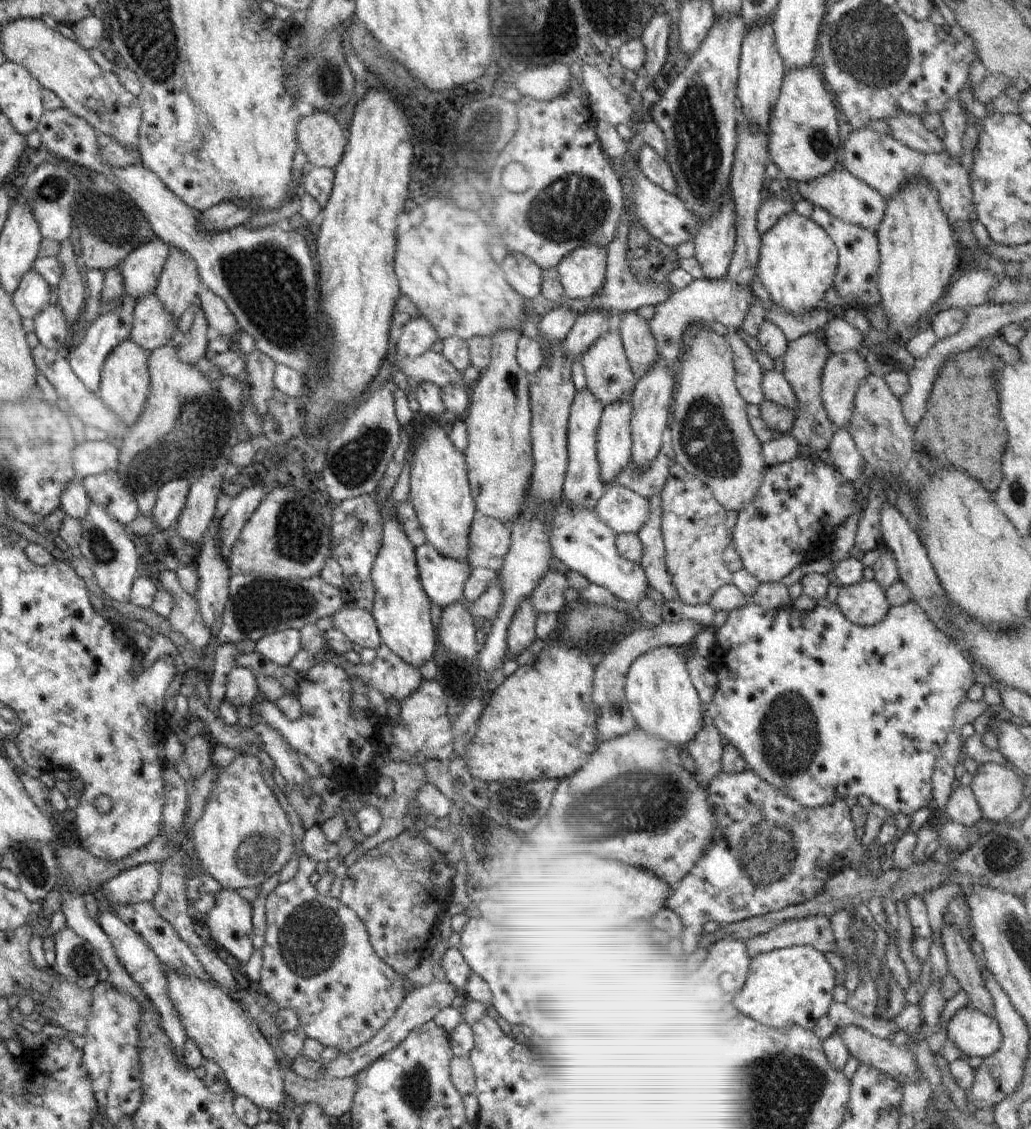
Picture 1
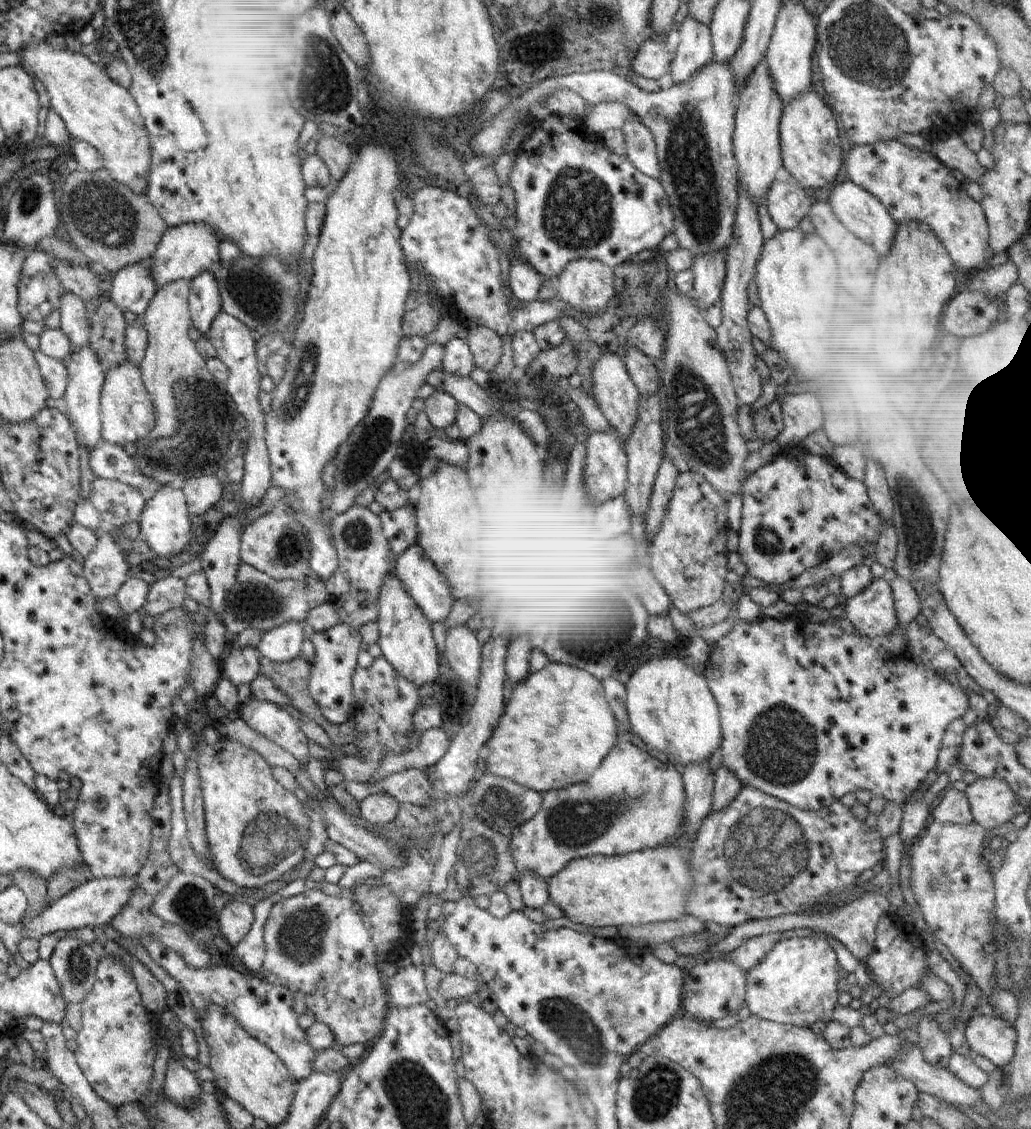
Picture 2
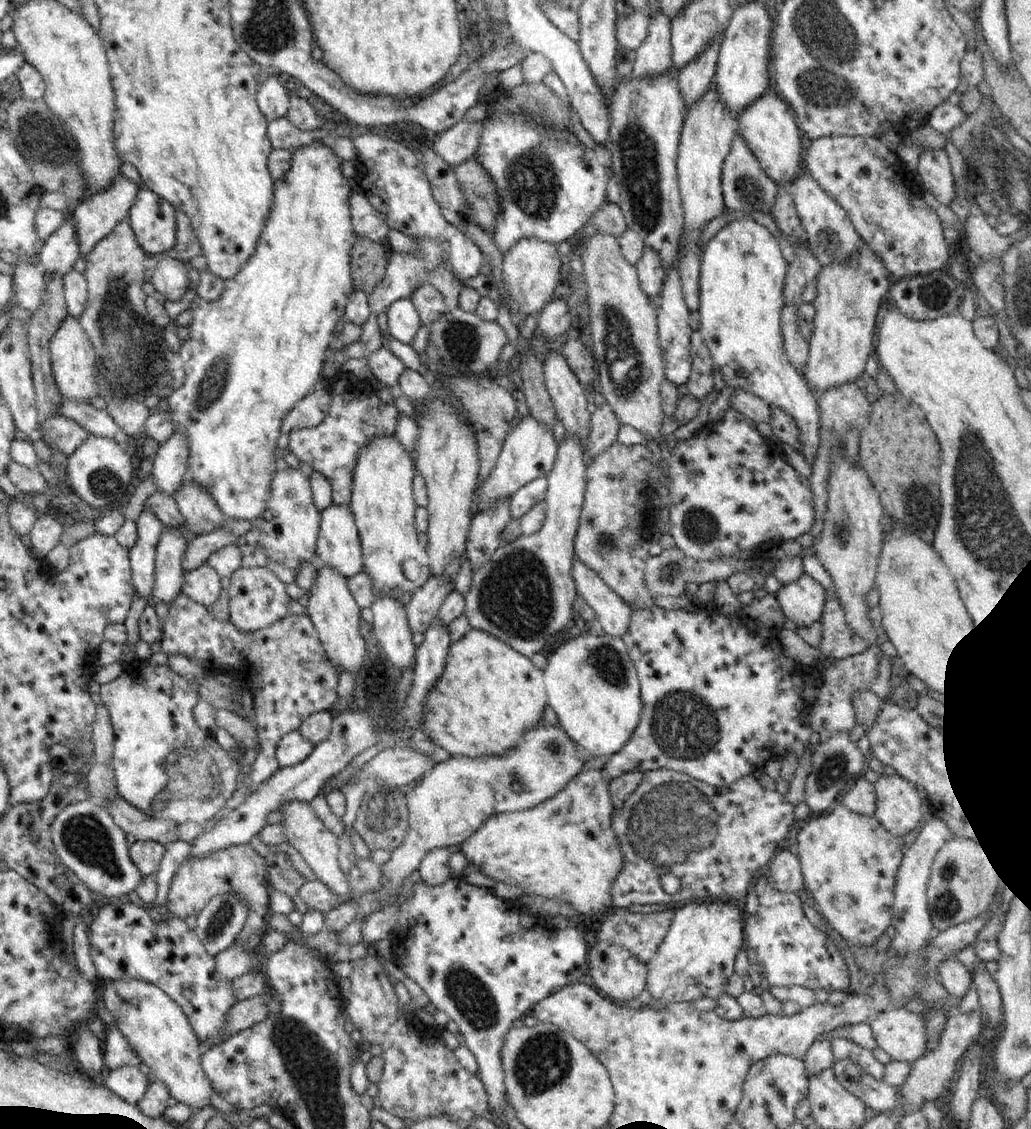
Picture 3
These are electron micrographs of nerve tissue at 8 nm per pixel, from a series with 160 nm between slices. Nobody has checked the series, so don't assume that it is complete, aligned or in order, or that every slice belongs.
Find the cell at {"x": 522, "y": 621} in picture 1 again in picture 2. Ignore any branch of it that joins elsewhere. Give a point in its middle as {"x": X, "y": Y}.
{"x": 517, "y": 660}

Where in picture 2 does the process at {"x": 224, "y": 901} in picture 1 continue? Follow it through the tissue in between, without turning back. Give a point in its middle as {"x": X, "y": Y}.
{"x": 236, "y": 920}

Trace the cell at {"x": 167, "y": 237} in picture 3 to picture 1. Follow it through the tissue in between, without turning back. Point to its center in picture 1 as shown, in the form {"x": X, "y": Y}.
{"x": 192, "y": 349}

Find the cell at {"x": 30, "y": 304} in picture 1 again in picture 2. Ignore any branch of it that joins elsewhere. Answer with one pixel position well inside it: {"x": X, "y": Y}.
{"x": 39, "y": 290}

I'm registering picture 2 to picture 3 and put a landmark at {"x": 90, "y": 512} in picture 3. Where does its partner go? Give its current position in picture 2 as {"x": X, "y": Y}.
{"x": 163, "y": 579}

